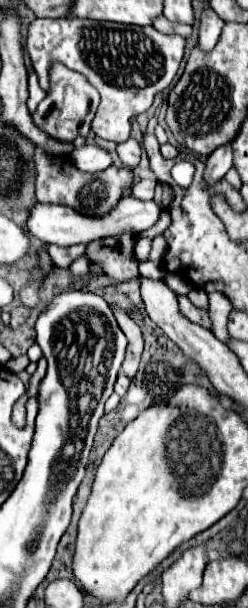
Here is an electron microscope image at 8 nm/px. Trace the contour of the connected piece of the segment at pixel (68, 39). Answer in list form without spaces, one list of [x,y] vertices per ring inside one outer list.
[[[36,18],[28,24],[26,52],[42,90],[48,90],[48,68],[56,60],[70,70],[84,74],[102,98],[94,118],[94,134],[118,144],[130,138],[132,118],[146,112],[152,106],[154,96],[174,80],[184,56],[184,38],[180,34],[162,34],[152,26]]]

